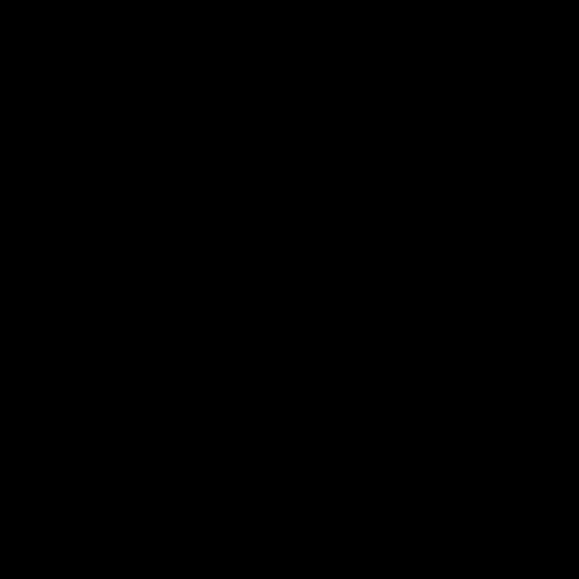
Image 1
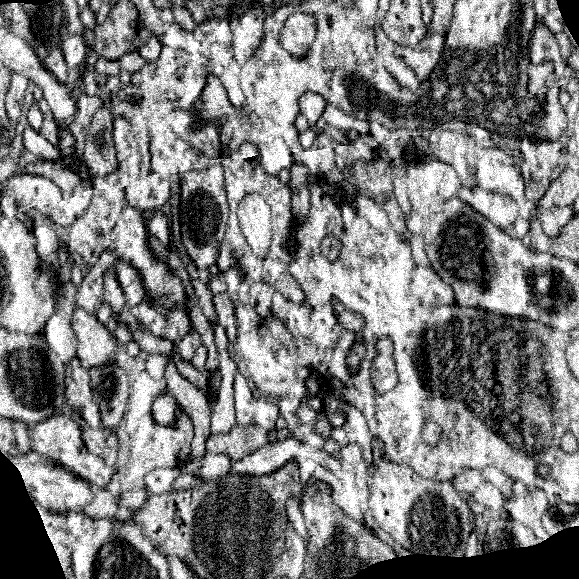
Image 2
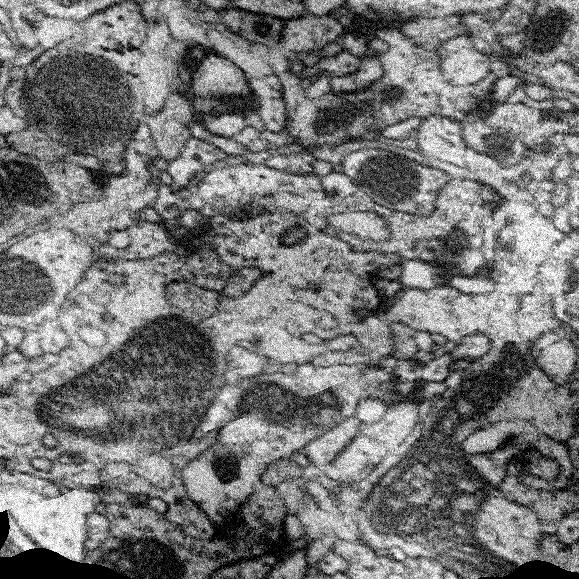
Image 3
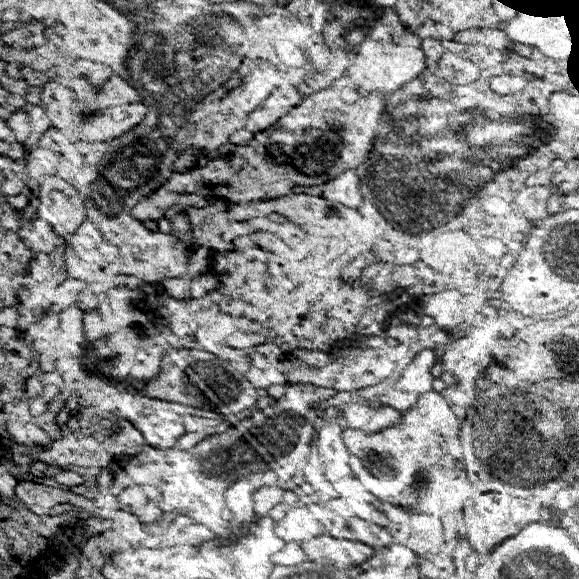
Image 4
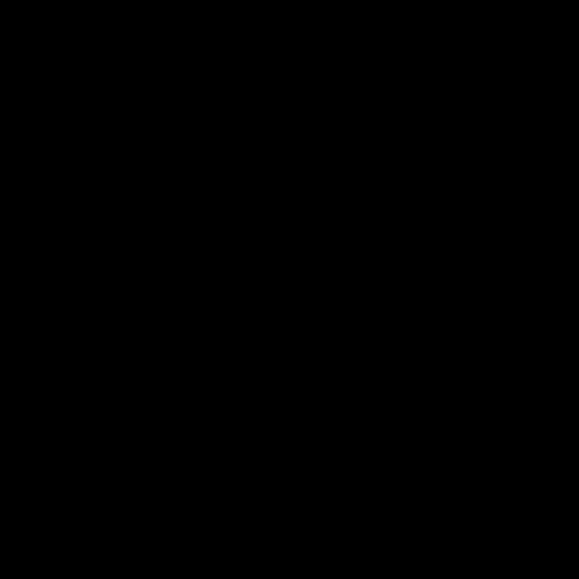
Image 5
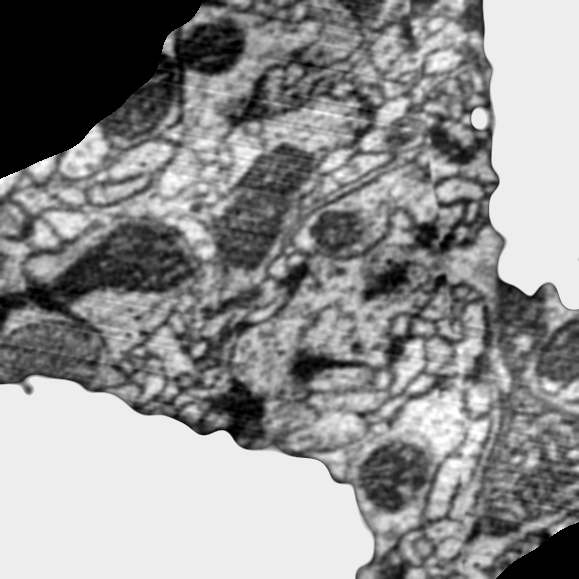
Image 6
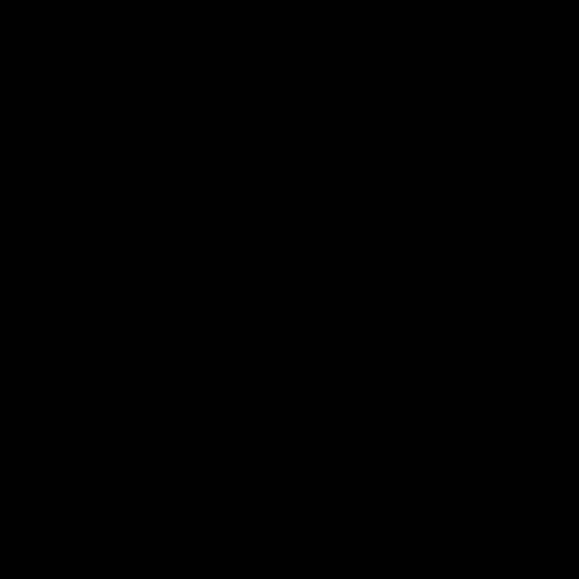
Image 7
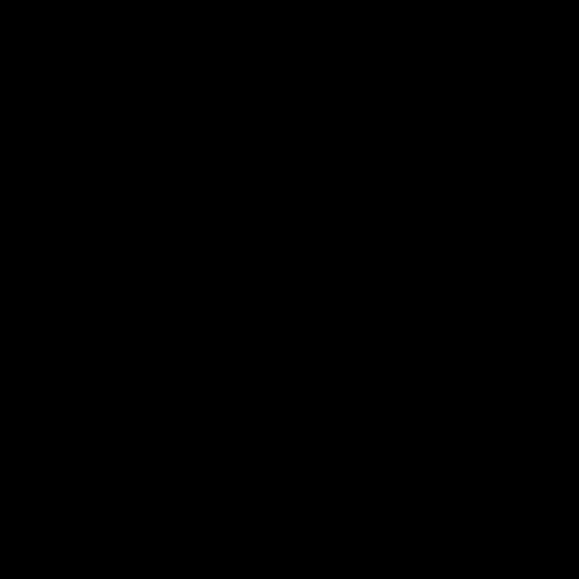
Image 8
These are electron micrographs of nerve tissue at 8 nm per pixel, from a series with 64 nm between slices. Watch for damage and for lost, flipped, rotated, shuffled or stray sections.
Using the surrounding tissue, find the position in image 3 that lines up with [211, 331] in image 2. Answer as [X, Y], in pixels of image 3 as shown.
[278, 145]

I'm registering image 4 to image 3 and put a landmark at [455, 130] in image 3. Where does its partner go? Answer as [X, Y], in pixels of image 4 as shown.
[149, 438]

